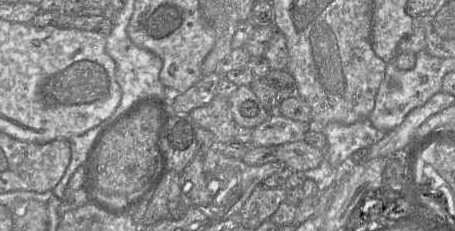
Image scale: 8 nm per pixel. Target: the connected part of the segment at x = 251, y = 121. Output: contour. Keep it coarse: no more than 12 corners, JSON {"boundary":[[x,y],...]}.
{"boundary":[[250,86],[227,100],[239,127],[253,129],[271,115]]}

